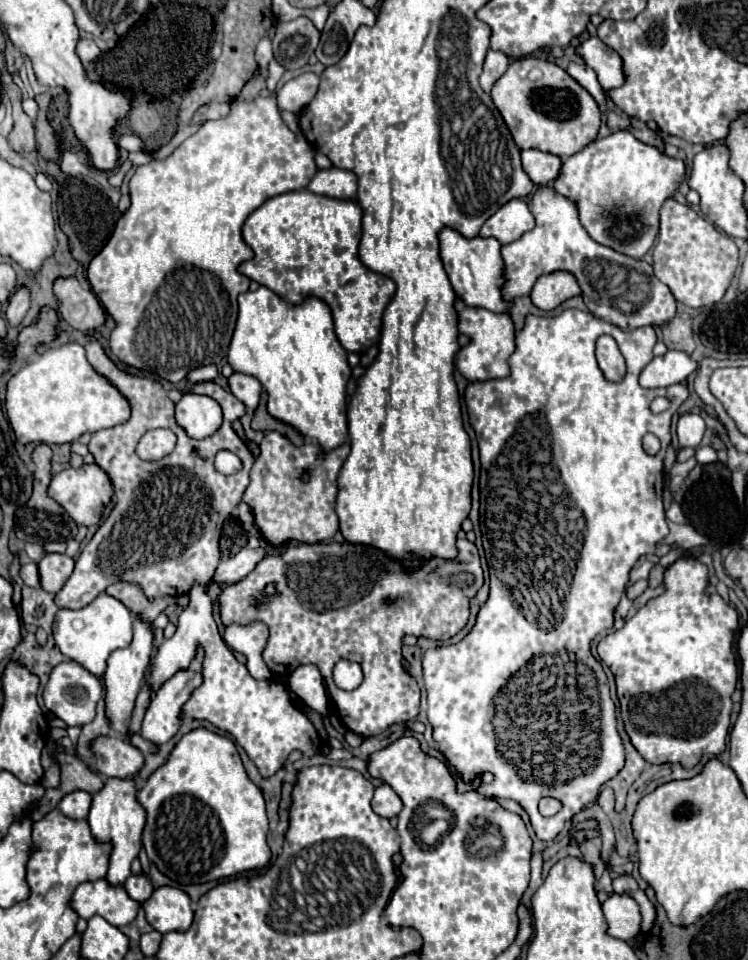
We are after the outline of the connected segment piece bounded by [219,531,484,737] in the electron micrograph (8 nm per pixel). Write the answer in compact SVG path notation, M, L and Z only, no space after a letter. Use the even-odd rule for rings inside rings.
M460 531L460 537L458 537L458 557L454 561L446 561L446 559L430 559L426 565L422 565L420 569L416 569L414 573L406 573L402 569L402 565L398 561L392 561L388 559L384 553L380 553L378 549L374 547L366 547L366 545L348 545L348 543L304 543L304 545L296 545L296 547L290 547L286 549L286 553L282 555L270 555L270 557L264 557L250 575L246 575L242 581L238 583L228 585L223 588L219 596L219 610L221 621L224 625L230 625L233 623L245 625L252 623L252 621L260 621L260 623L266 623L268 625L268 631L270 631L270 637L268 637L268 643L264 647L264 663L268 665L268 669L278 675L278 677L288 677L296 667L300 665L308 665L312 663L314 667L320 669L322 677L326 679L326 685L328 685L328 693L336 705L336 711L338 711L338 717L340 721L344 723L346 729L362 735L362 737L372 737L372 735L382 735L390 725L394 723L408 723L408 721L414 721L420 713L420 689L416 680L408 673L403 667L403 657L400 655L400 647L402 647L402 637L404 635L414 635L414 637L426 637L426 639L432 639L432 641L448 641L452 639L460 629L466 627L468 623L468 617L470 617L470 599L476 597L476 593L480 591L480 587L484 585L484 573L482 573L482 565L480 565L480 555L478 555L478 547L474 543L470 543L464 533ZM266 583L276 583L278 587L278 595L272 597L268 603L264 605L256 605L254 601L262 597L262 589ZM340 659L348 659L348 661L356 661L360 667L362 667L362 673L364 673L364 681L360 683L360 687L356 687L354 691L344 691L344 689L338 689L332 681L332 669L334 665L340 661Z

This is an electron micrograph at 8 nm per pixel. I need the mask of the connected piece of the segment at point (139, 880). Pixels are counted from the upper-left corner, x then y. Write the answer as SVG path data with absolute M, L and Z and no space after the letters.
M146 873L130 875L130 877L126 879L124 887L126 887L128 895L130 895L132 899L136 899L138 903L144 903L144 901L150 897L150 893L152 893L152 881L150 881L150 875L146 875Z

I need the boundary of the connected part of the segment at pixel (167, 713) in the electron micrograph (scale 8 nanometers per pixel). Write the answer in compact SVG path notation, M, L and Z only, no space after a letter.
M198 647L196 659L192 659L192 667L184 671L176 671L172 679L160 685L142 723L144 739L160 745L176 735L182 723L180 707L184 707L184 703L188 701L188 695L192 695L192 691L200 687L202 657L204 657L204 649Z

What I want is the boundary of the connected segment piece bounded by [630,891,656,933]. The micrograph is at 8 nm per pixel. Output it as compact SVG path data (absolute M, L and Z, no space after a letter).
M636 891L636 893L630 893L638 905L640 905L640 913L642 913L642 933L648 933L652 923L654 923L654 917L656 917L656 911L654 911L654 905L650 903L650 899L644 895L644 891Z

